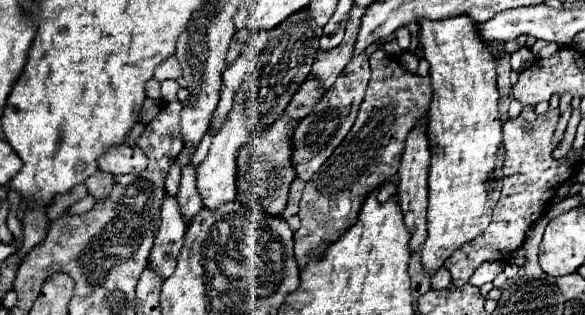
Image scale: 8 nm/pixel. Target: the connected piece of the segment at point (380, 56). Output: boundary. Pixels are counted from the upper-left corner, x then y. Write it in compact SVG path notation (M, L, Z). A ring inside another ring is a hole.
M383 47L371 55L371 75L371 83L351 131L303 189L299 203L301 227L295 231L295 261L299 269L321 255L331 243L339 241L345 229L351 229L353 223L357 223L357 215L367 195L397 173L413 121L427 115L431 103L429 77L421 79L415 73L399 69L397 61L387 57Z

